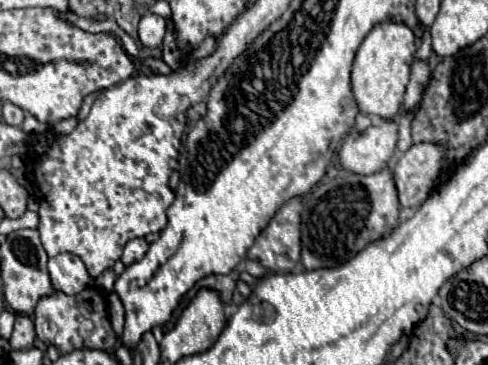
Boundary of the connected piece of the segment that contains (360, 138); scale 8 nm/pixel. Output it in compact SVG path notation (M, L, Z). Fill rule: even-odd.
M393 121L371 125L363 133L353 131L339 151L339 161L351 173L377 173L395 155L397 139L399 133Z

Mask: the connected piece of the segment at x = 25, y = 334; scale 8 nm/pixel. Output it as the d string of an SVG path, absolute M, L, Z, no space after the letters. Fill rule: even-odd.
M17 315L15 317L15 329L13 329L13 335L9 339L11 349L29 349L29 347L33 347L35 337L37 335L35 335L35 327L33 327L31 317Z

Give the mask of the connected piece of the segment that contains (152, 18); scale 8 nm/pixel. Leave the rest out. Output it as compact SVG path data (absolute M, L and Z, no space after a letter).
M145 13L139 21L139 39L145 47L155 49L163 43L163 35L165 35L165 19L155 15L155 13Z

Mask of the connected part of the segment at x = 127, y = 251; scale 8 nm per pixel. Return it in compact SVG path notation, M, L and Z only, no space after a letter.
M131 239L131 241L125 245L125 249L123 249L123 255L121 255L121 261L123 261L123 265L125 265L125 267L129 267L131 263L135 263L135 261L141 261L141 259L145 257L147 249L149 249L149 243L147 243L145 239Z

